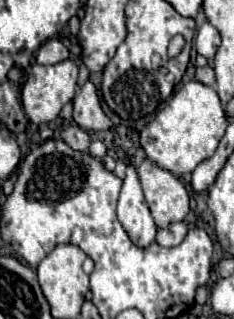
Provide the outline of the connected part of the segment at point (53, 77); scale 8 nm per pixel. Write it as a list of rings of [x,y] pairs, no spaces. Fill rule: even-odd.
[[[64,60],[54,66],[32,66],[32,74],[22,86],[22,106],[30,122],[34,124],[46,124],[58,118],[64,104],[68,104],[76,94],[76,82],[78,82],[78,66],[74,60]]]

